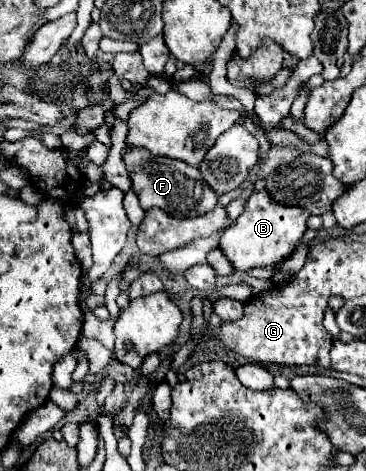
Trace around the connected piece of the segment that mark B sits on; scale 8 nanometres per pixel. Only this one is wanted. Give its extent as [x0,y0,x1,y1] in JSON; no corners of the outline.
[220,190,308,272]

